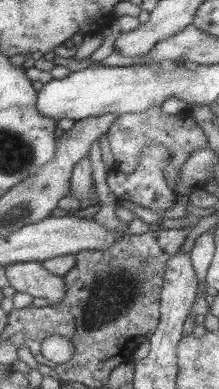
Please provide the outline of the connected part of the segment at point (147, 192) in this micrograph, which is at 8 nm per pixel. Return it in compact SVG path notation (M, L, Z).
M146 145L139 156L138 166L134 172L124 174L115 169L109 170L106 177L110 190L120 199L135 202L142 207L150 208L159 213L172 208L176 202L176 192L172 190L165 179L165 168L171 163L170 151L164 145Z

